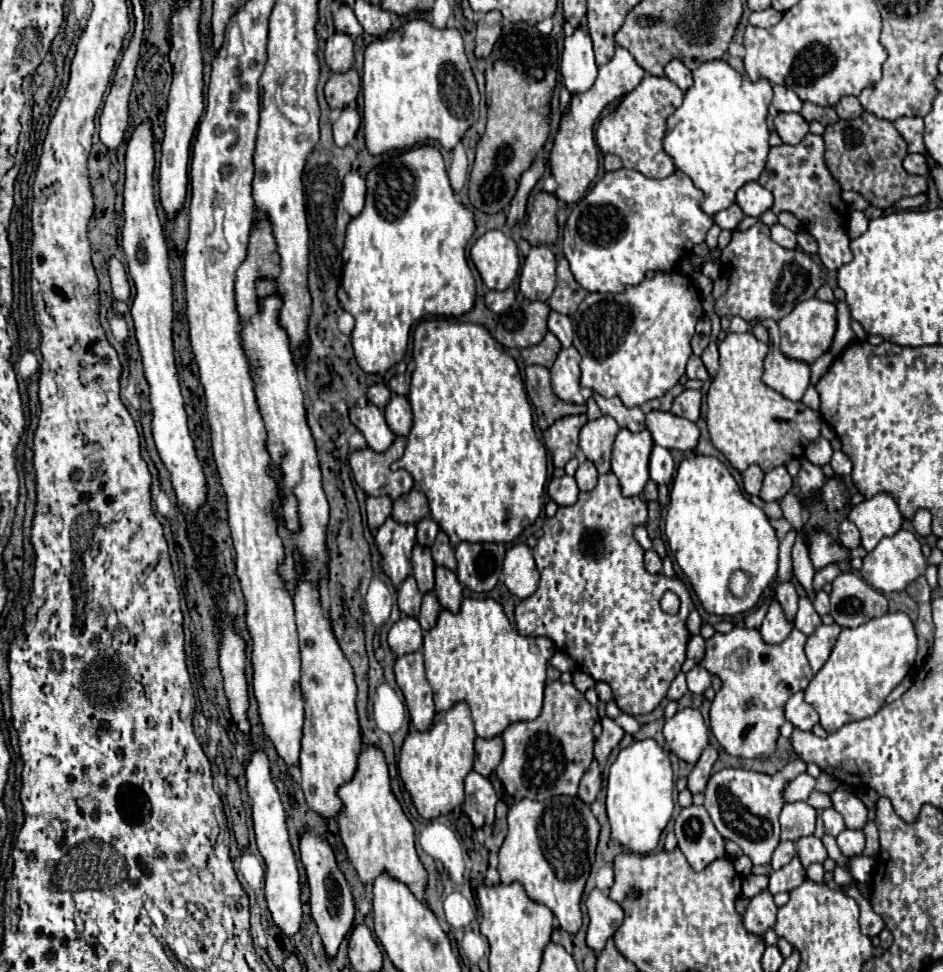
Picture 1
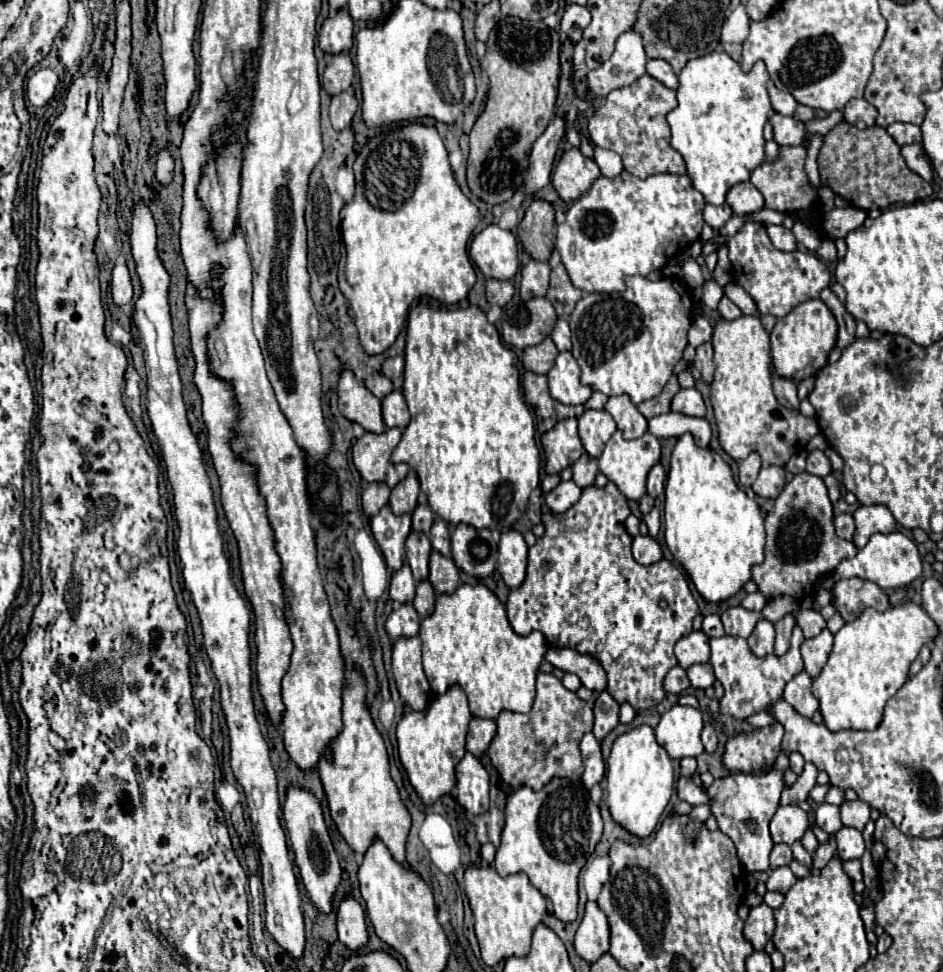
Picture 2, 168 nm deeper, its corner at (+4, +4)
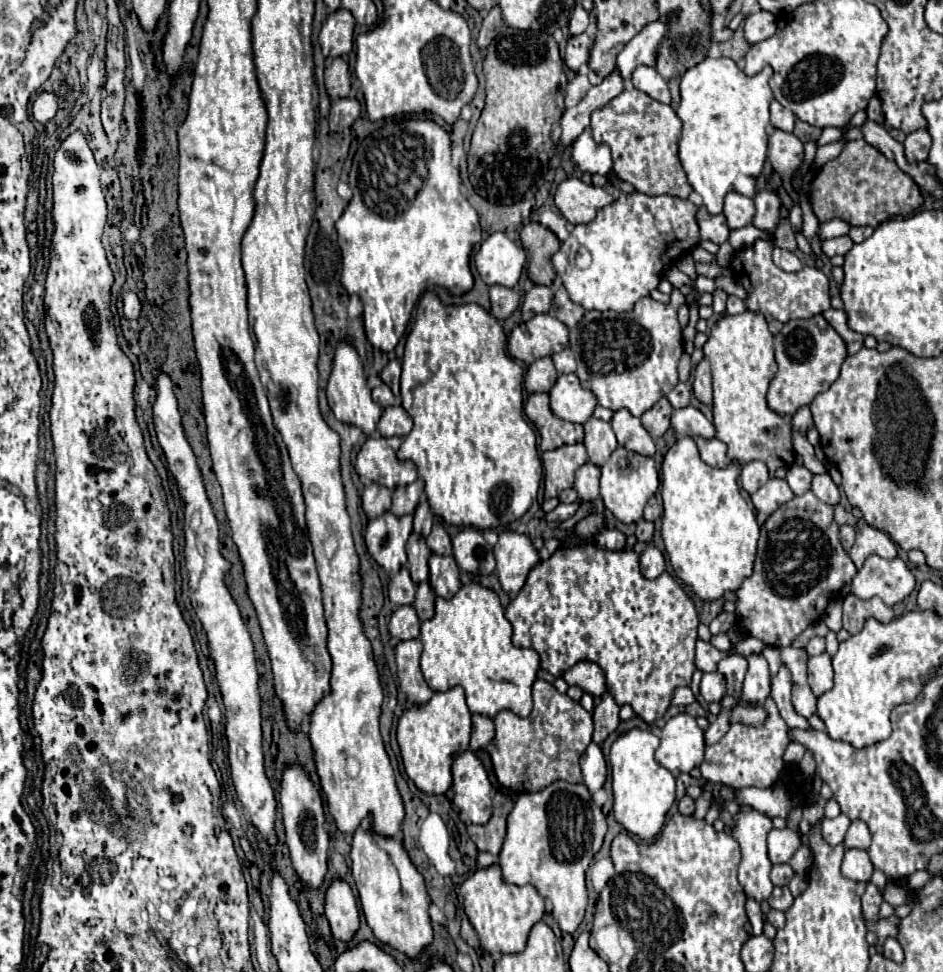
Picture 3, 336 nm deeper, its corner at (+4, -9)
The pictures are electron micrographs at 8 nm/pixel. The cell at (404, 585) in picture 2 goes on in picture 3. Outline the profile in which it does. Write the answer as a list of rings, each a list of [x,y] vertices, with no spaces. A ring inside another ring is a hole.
[[[402,567],[390,581],[388,585],[388,595],[392,605],[400,607],[400,605],[412,605],[414,597],[416,597],[416,585],[410,579],[408,567]]]

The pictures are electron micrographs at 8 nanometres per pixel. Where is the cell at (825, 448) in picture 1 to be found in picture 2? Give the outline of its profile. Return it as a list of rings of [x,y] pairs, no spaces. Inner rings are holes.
[[[812,450],[812,452],[808,454],[808,466],[806,466],[806,472],[814,474],[814,476],[820,476],[820,478],[824,478],[826,474],[832,472],[830,460],[824,456],[824,452]]]

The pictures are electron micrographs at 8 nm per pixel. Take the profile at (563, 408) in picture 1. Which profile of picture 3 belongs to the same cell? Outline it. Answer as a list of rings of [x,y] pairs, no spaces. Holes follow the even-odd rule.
[[[532,393],[524,405],[526,417],[534,423],[540,433],[540,449],[556,449],[560,445],[582,443],[583,425],[556,417],[548,405],[548,393]]]

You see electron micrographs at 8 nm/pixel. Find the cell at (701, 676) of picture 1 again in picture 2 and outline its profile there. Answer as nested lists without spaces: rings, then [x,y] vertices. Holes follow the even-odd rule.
[[[694,664],[686,672],[688,672],[688,678],[690,678],[694,688],[710,688],[716,680],[710,664]]]

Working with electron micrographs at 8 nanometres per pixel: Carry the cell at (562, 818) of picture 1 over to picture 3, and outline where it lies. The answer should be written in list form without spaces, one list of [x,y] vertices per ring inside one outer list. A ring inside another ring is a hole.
[[[554,781],[542,791],[536,793],[522,793],[516,801],[516,805],[507,817],[506,839],[502,845],[500,861],[502,877],[510,885],[522,885],[530,883],[536,887],[536,891],[552,901],[552,917],[558,921],[560,929],[564,933],[574,933],[584,919],[584,909],[588,903],[588,891],[586,891],[586,869],[592,861],[592,857],[600,851],[604,835],[606,835],[606,819],[602,811],[592,803],[590,791],[578,783],[566,783],[566,781]]]

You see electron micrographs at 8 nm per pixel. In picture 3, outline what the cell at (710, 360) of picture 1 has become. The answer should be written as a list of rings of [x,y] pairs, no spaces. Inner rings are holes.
[[[706,357],[696,367],[694,395],[698,397],[700,403],[712,405],[712,375],[710,375],[710,361]]]

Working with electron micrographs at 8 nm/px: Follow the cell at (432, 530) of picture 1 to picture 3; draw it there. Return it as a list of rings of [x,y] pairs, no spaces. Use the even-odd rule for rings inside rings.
[[[422,495],[420,497],[420,505],[418,505],[416,513],[414,513],[414,533],[422,535],[422,537],[428,537],[432,525],[434,525],[434,515],[432,515],[432,511],[428,507],[426,497]]]

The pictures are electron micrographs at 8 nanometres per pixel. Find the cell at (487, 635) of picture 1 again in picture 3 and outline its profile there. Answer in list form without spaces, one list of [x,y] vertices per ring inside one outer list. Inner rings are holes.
[[[470,583],[470,585],[464,585],[452,599],[436,599],[436,613],[434,613],[434,617],[430,619],[430,621],[424,621],[422,623],[422,629],[420,629],[420,641],[422,641],[422,645],[424,645],[424,653],[422,653],[422,675],[424,675],[424,679],[426,679],[426,683],[428,683],[428,687],[436,693],[436,691],[448,691],[448,689],[452,689],[452,687],[458,687],[458,685],[462,685],[464,687],[464,691],[466,691],[466,703],[468,703],[468,709],[470,709],[470,713],[478,713],[478,715],[484,715],[484,717],[490,717],[490,719],[494,719],[500,711],[512,711],[512,713],[516,713],[518,717],[528,717],[530,715],[530,711],[532,711],[532,683],[536,681],[536,673],[538,673],[538,669],[540,669],[540,655],[534,651],[534,649],[518,649],[518,647],[514,647],[512,645],[512,625],[508,623],[508,619],[504,617],[504,609],[502,609],[502,605],[500,605],[500,599],[498,599],[498,595],[494,593],[494,591],[490,591],[490,589],[484,589],[482,585],[478,585],[478,583]]]

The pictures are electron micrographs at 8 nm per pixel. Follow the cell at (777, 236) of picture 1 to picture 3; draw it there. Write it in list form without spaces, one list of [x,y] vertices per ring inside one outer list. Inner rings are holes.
[[[774,247],[774,263],[784,271],[800,271],[802,269],[800,259],[792,251],[780,249],[780,247]]]

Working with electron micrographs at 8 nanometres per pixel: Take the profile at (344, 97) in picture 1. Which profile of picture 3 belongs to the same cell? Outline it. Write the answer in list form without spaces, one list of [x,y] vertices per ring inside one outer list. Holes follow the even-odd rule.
[[[340,57],[326,67],[326,91],[330,99],[342,99],[350,93],[350,69]]]

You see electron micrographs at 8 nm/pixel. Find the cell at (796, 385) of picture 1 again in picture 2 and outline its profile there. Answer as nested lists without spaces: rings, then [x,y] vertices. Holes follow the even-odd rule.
[[[774,374],[774,394],[782,406],[788,406],[790,410],[798,410],[798,396],[796,396],[796,382],[784,380]]]

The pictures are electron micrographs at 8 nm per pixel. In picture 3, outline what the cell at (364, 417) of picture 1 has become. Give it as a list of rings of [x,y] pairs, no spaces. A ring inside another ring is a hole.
[[[344,343],[338,345],[336,355],[334,355],[332,375],[330,375],[330,381],[326,387],[326,395],[328,395],[328,405],[334,411],[338,421],[354,425],[354,427],[362,429],[366,435],[372,435],[376,431],[376,425],[378,425],[380,415],[382,415],[382,407],[378,403],[374,403],[370,397],[370,389],[366,387],[362,363],[360,363],[360,357],[358,357],[354,347],[344,345]]]

